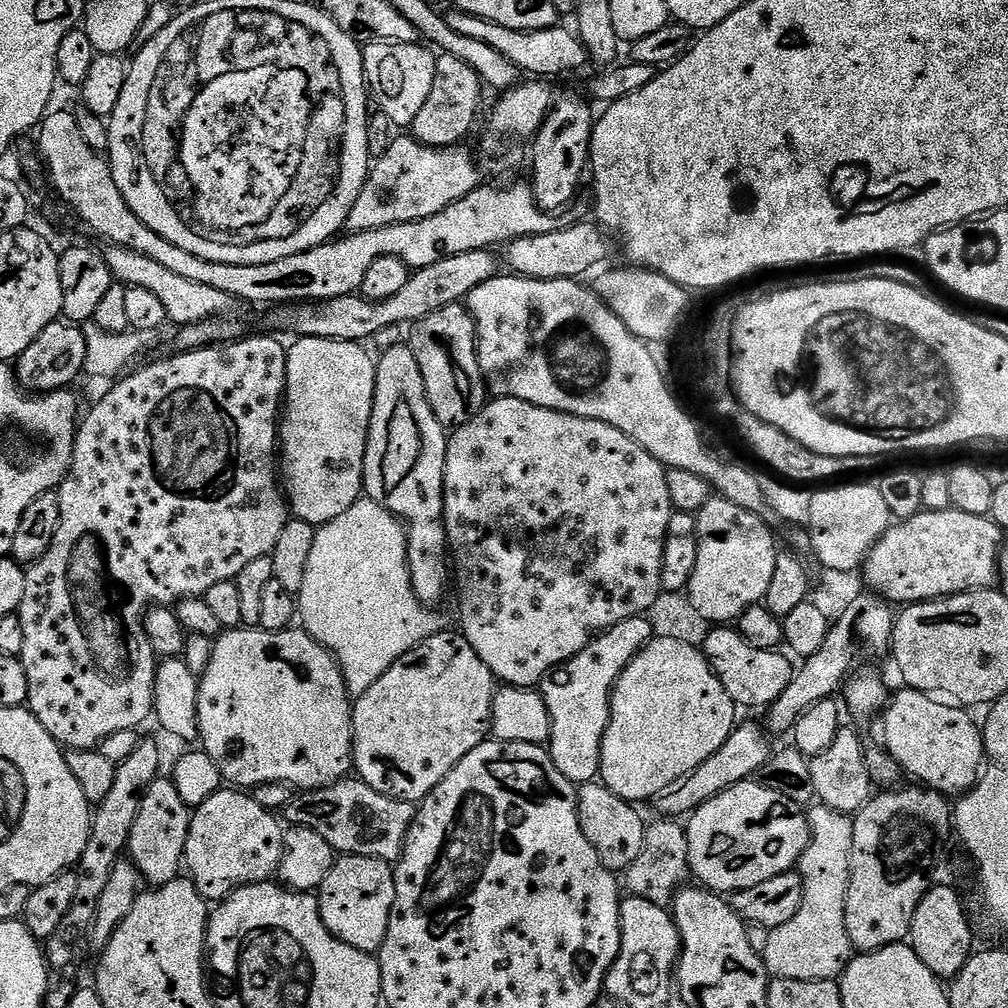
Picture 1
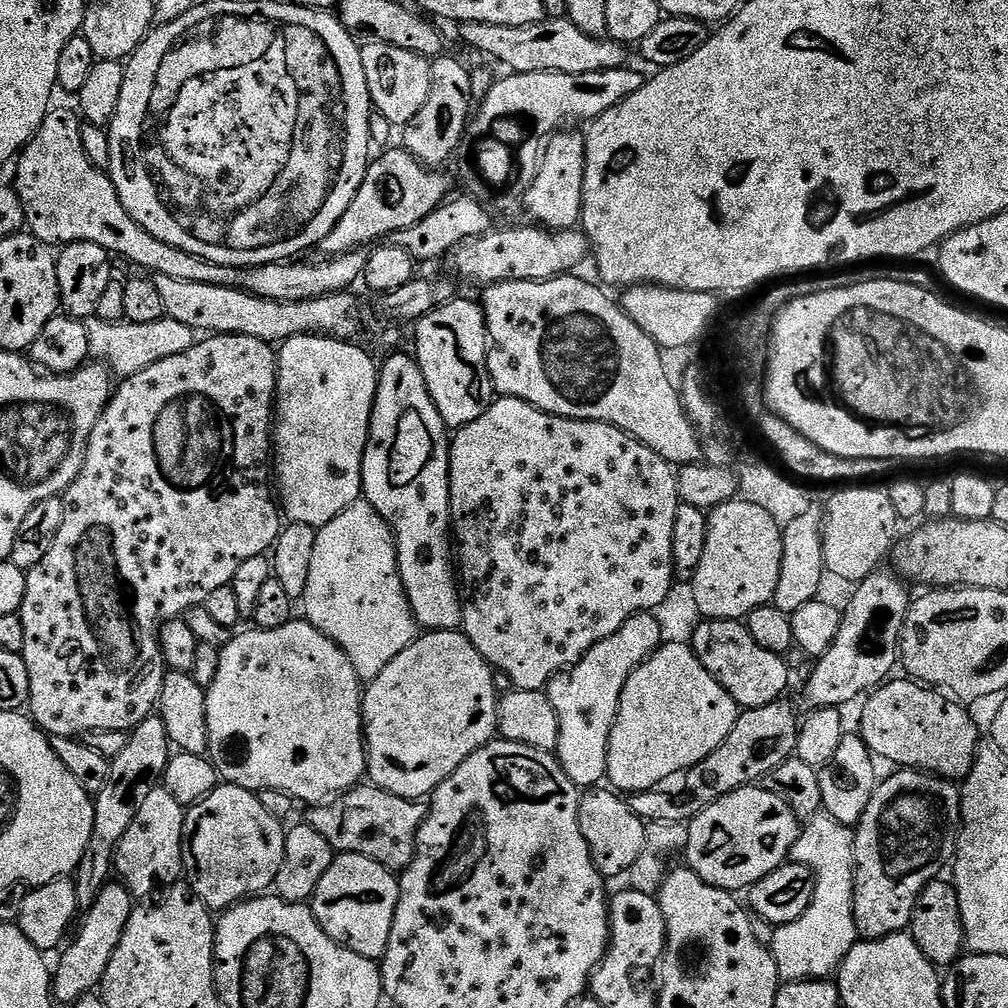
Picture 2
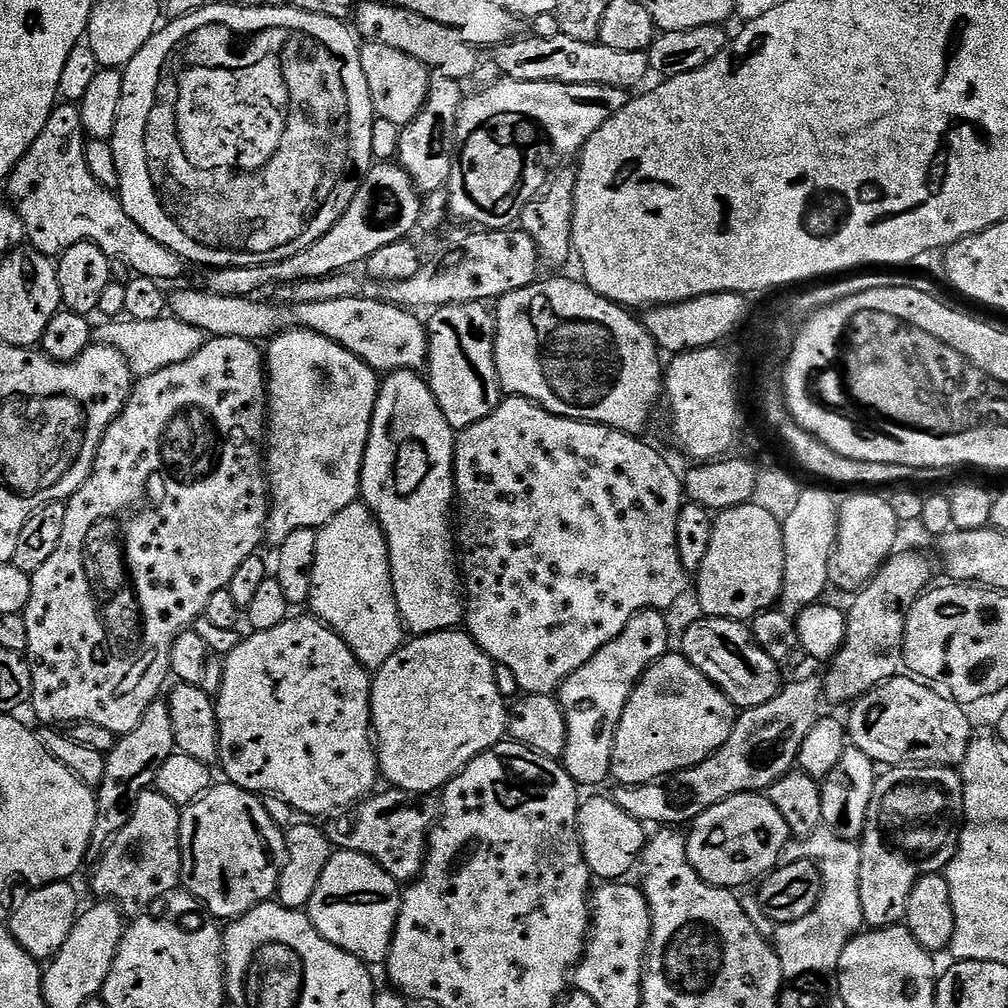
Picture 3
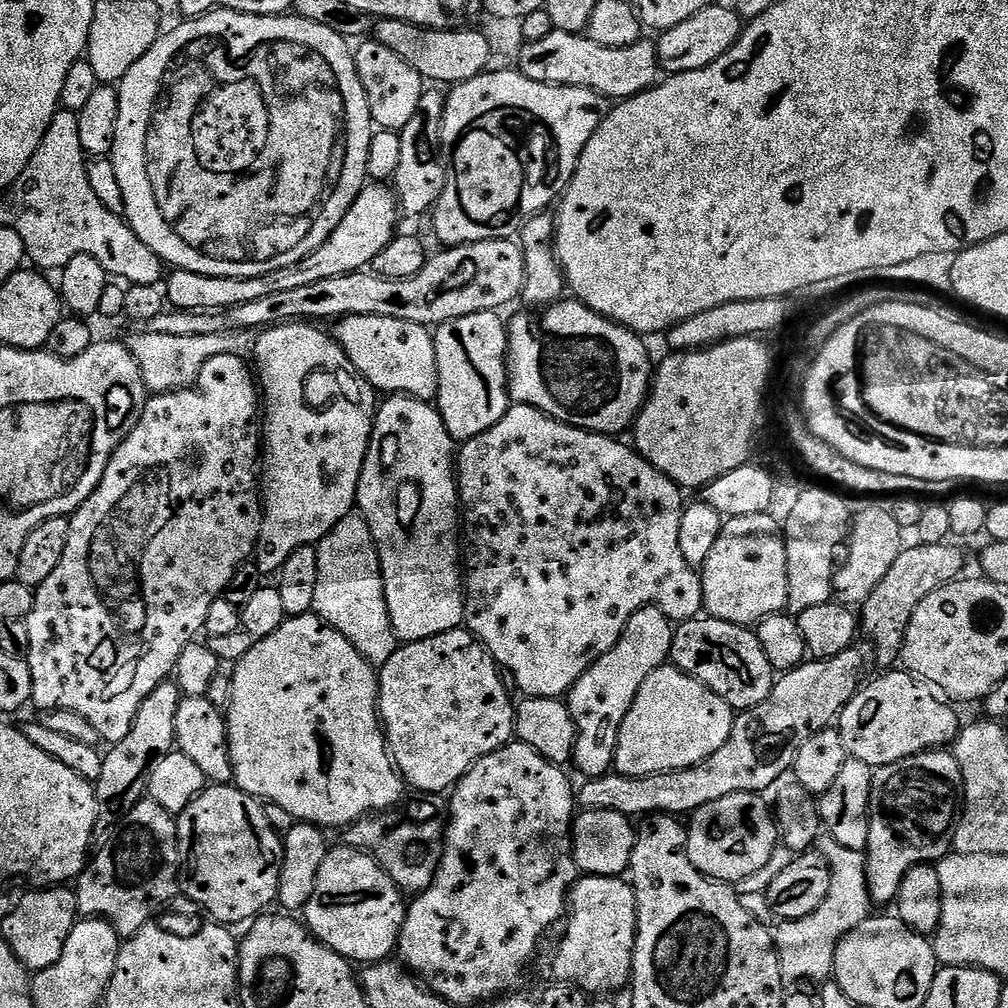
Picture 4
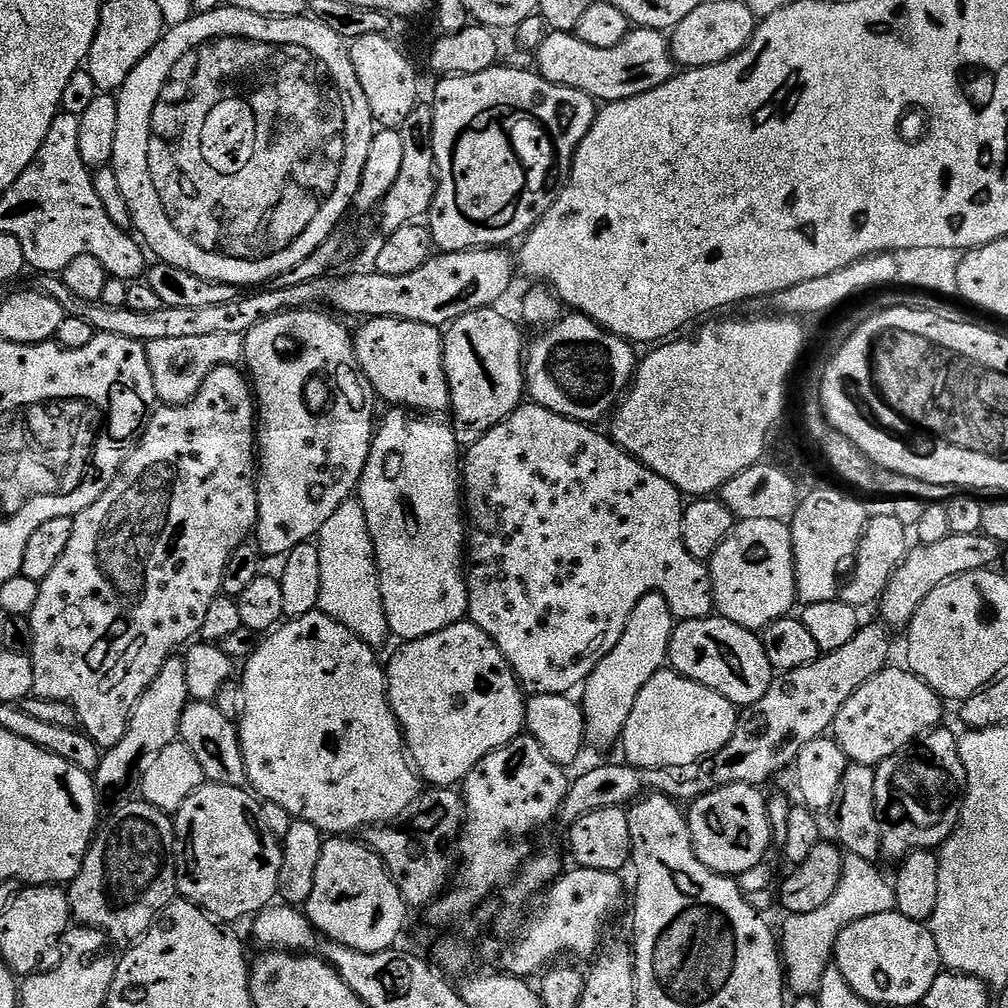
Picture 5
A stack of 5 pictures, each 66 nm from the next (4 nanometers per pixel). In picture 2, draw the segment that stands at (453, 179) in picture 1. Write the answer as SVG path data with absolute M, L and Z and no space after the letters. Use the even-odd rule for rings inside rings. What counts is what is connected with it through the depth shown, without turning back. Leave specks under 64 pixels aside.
M392 146L381 151L368 165L366 182L362 182L362 190L358 190L354 202L350 202L350 210L346 210L338 226L326 234L324 241L318 245L319 251L324 251L321 253L328 258L340 256L383 241L395 232L422 222L422 218L449 199L448 180L442 173L415 160L403 147Z

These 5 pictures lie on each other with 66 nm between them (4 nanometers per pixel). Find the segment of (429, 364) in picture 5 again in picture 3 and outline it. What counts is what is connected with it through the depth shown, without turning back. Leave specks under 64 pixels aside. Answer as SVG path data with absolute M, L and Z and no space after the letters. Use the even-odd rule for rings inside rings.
M199 287L184 288L181 292L171 293L170 312L175 319L186 322L186 326L194 326L198 331L213 336L237 336L243 340L253 342L271 341L284 332L307 330L316 332L333 340L338 346L350 350L364 364L371 366L377 374L387 374L398 370L420 370L425 367L428 350L428 329L419 320L419 315L403 308L396 308L393 304L386 304L383 300L371 300L365 296L351 296L350 298L334 298L330 302L298 302L286 304L283 302L272 305L263 304L260 298L247 296L223 296L206 292Z

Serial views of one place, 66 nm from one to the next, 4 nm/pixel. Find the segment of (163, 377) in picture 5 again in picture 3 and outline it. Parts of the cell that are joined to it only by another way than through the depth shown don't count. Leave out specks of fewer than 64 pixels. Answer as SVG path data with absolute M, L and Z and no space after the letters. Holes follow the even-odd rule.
M127 318L108 322L104 329L99 329L98 336L108 347L118 350L122 358L130 366L133 377L158 374L158 370L166 370L166 366L178 366L178 362L186 362L204 344L205 333L194 326L186 326L186 322L175 318L165 318L154 322L138 322Z

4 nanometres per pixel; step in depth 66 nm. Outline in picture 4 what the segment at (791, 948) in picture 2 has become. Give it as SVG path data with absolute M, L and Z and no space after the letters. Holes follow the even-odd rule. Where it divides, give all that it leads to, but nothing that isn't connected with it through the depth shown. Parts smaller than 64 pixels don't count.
M832 842L829 845L826 867L830 874L830 894L826 896L826 902L822 902L822 906L806 918L783 921L779 925L780 929L774 932L780 973L788 986L796 986L792 984L799 980L827 981L833 975L836 947L846 934L870 919L874 908L868 893L865 857L854 850L846 850L838 843Z

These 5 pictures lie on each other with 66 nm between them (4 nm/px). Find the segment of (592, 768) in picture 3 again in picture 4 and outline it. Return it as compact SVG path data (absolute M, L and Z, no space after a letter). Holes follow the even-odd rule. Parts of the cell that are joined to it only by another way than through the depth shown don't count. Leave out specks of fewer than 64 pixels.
M645 606L638 609L630 618L630 622L626 622L614 647L602 654L602 658L598 658L598 662L594 662L594 666L590 666L590 670L586 670L586 674L582 674L582 678L578 678L576 685L568 691L566 703L576 727L576 748L572 751L572 760L584 778L603 778L613 771L616 762L616 743L622 722L630 706L634 706L634 698L638 690L642 690L642 682L646 682L646 678L650 678L650 674L654 674L656 668L663 668L669 663L673 631L673 621L669 620L660 608Z

